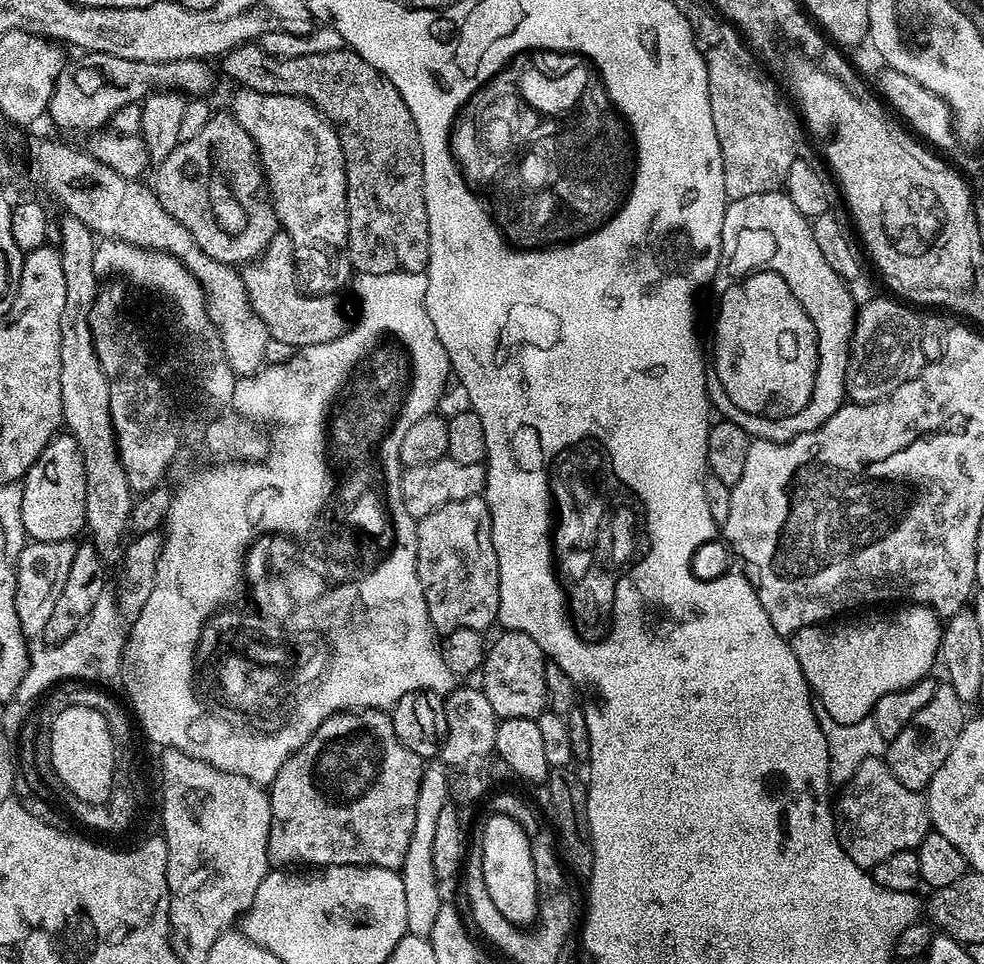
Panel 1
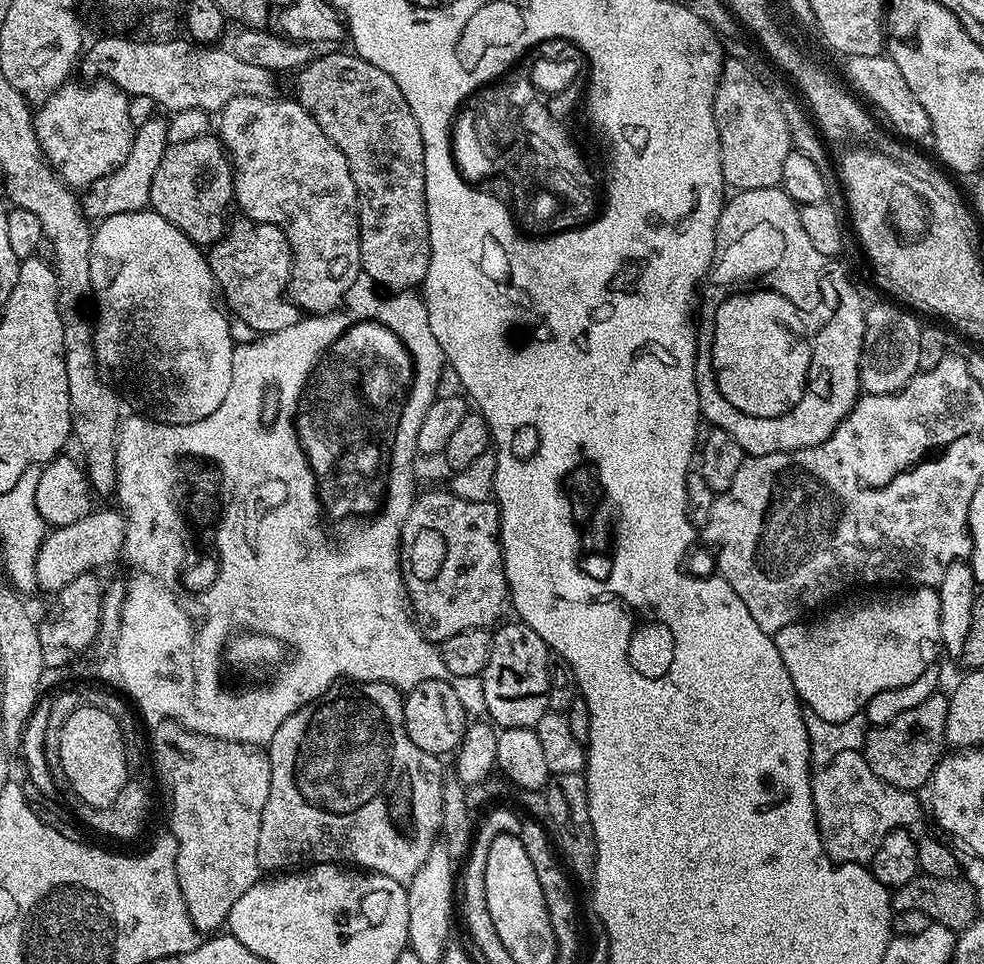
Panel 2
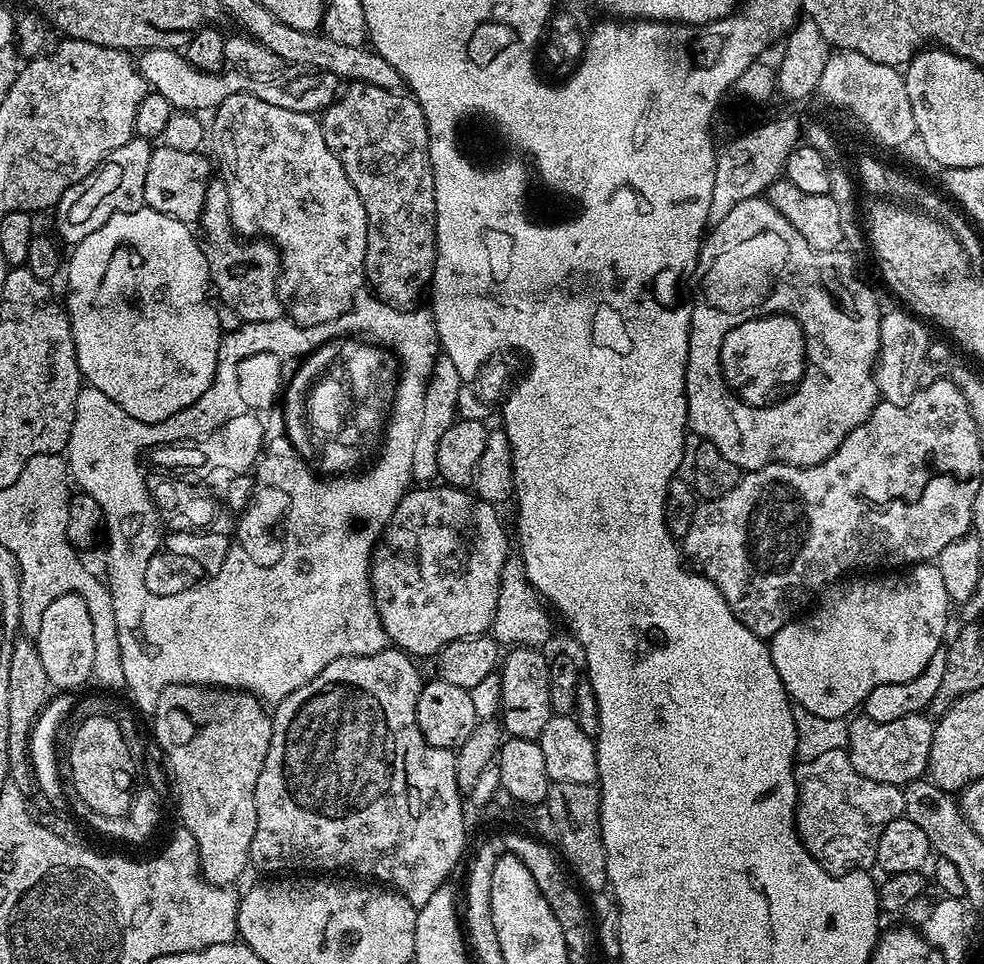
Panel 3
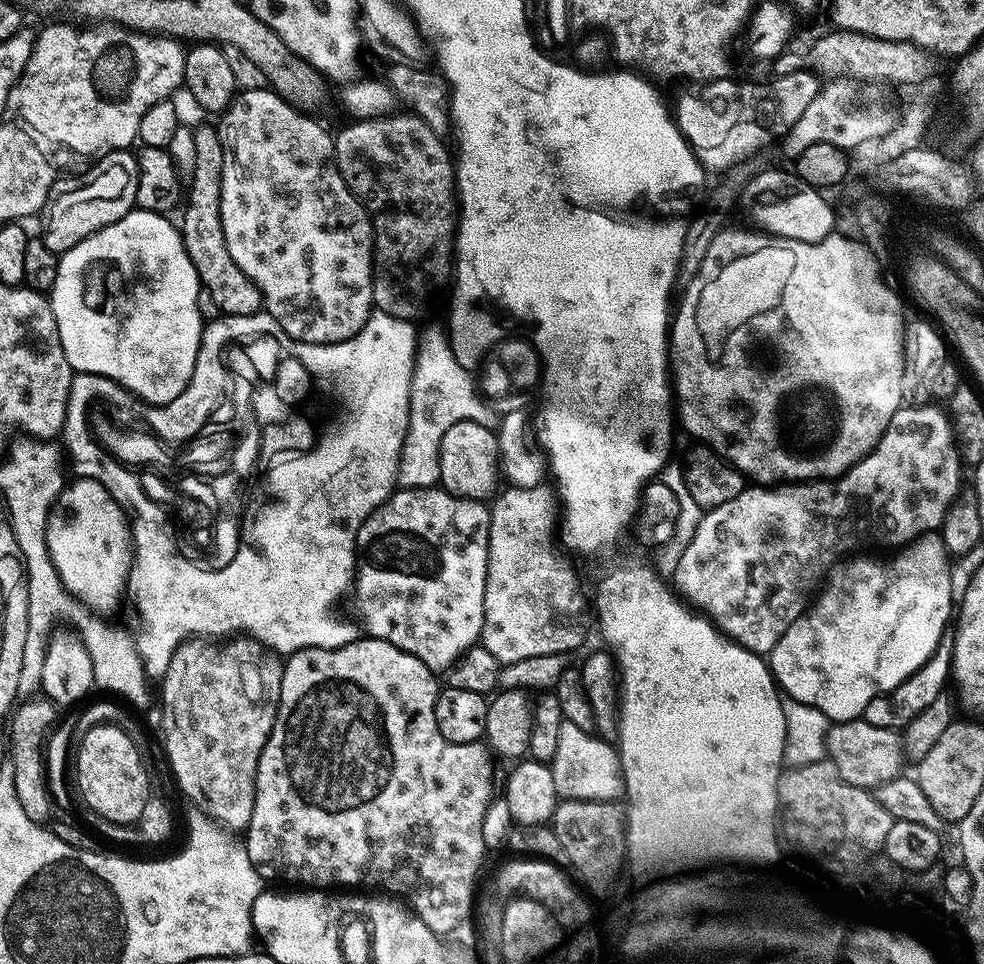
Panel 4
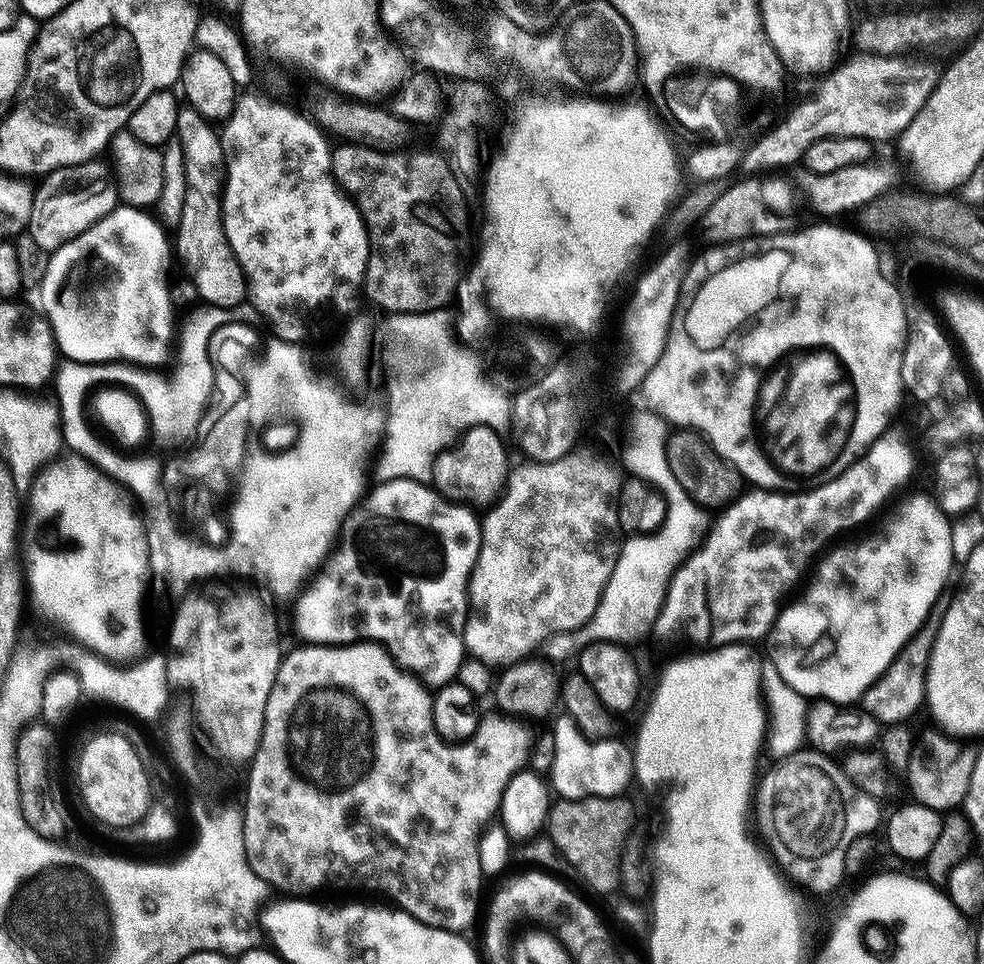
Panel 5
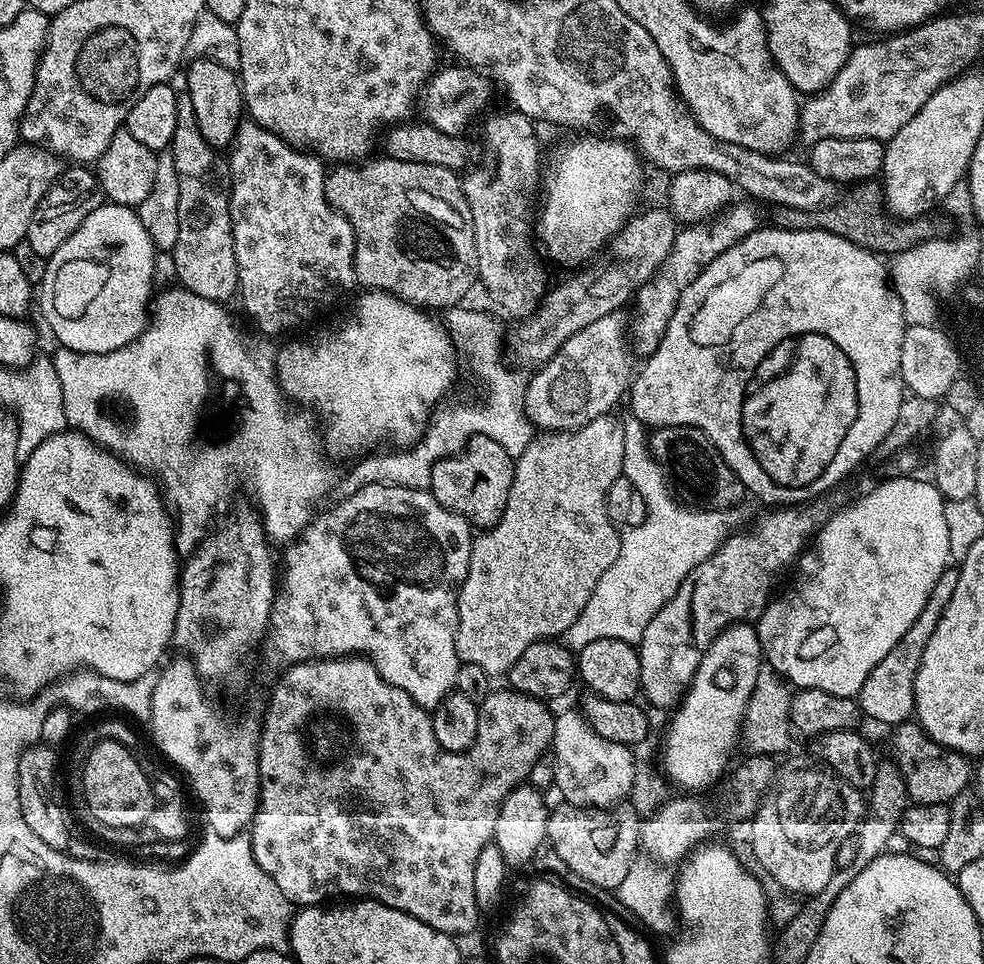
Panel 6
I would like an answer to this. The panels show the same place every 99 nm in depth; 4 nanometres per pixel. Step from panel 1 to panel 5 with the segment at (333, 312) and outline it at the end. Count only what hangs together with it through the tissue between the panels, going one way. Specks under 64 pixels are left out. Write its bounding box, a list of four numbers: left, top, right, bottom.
[174,106,248,310]

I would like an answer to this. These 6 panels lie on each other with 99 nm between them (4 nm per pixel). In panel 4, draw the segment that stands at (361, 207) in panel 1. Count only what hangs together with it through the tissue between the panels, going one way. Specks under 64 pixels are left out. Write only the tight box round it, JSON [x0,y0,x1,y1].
[334,110,458,321]

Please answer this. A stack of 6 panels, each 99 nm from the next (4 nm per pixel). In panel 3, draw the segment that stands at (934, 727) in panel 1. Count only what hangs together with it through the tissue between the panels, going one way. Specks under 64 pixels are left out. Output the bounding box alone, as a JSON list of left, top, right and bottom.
[846,712,934,786]

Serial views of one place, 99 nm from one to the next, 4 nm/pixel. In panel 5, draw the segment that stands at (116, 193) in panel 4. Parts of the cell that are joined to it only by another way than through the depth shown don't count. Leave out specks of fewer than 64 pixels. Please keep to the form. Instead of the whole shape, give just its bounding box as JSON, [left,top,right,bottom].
[26,159,118,254]

